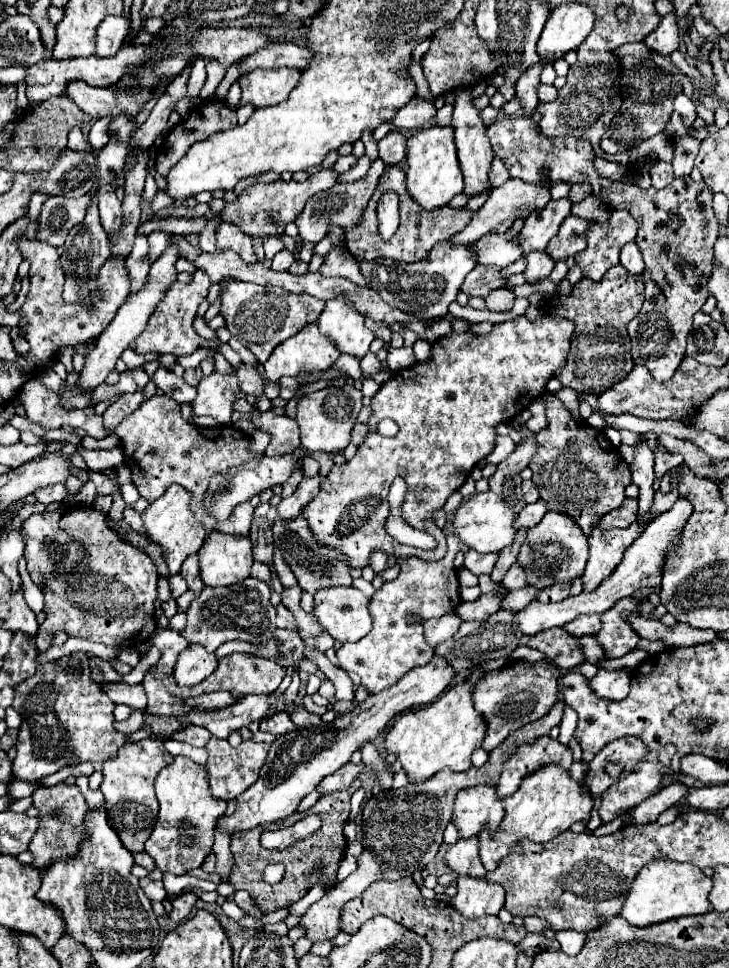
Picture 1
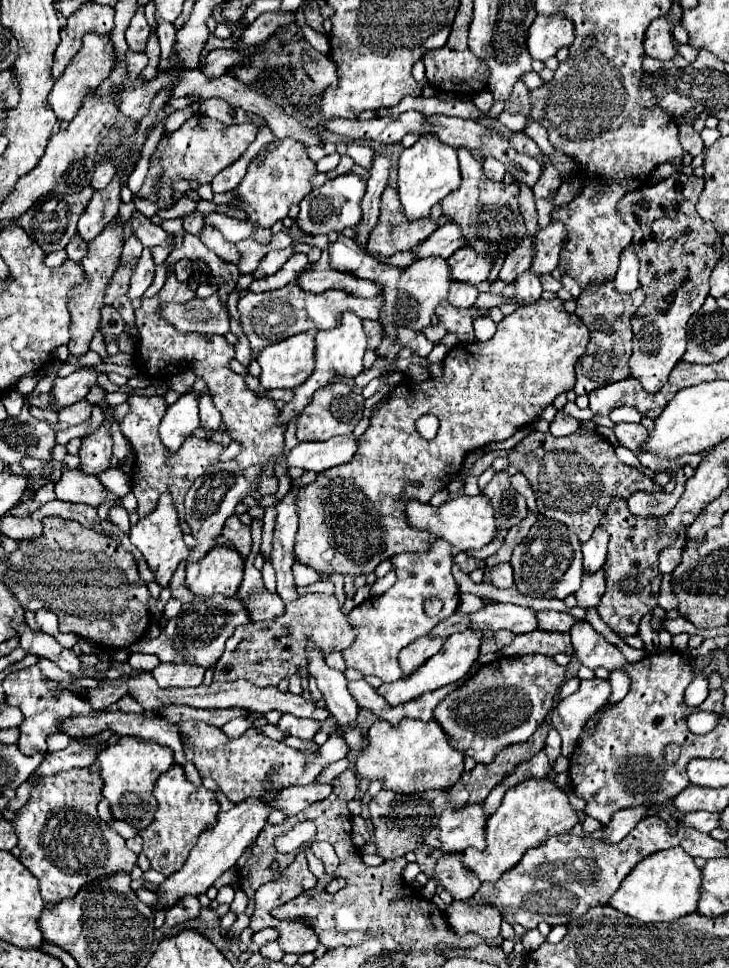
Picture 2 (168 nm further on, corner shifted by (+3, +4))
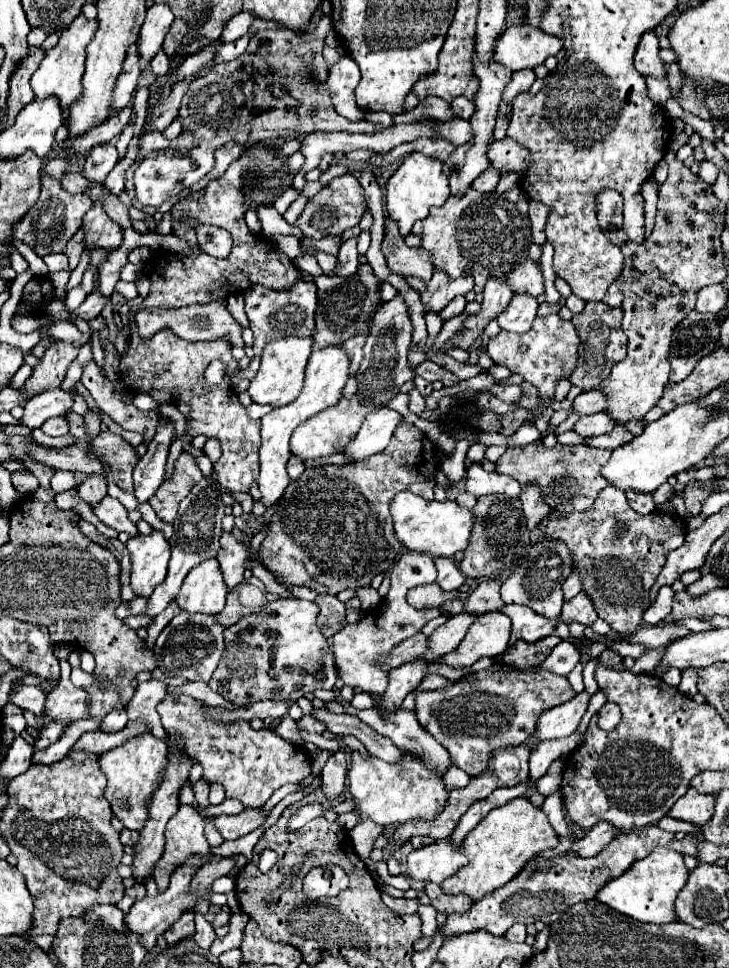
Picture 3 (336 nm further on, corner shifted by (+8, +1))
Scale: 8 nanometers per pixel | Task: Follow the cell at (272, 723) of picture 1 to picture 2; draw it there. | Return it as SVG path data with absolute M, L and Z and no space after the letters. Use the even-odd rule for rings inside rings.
M283 714L281 716L281 722L277 724L281 730L289 732L291 736L299 736L299 738L313 738L319 728L321 728L321 722L317 720L307 720L307 718L297 718L293 714Z

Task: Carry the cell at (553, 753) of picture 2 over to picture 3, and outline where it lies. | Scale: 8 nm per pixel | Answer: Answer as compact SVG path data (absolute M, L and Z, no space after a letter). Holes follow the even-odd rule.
M554 761L546 775L536 781L536 791L542 795L550 795L560 789L560 781L562 781L562 761Z

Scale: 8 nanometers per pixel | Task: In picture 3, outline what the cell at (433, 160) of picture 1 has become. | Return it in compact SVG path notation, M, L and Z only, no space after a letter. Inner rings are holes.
M410 153L404 157L402 165L386 183L386 213L398 223L400 235L406 237L414 221L428 217L432 207L442 207L450 195L448 175L444 175L442 161L436 157L426 157L422 153Z

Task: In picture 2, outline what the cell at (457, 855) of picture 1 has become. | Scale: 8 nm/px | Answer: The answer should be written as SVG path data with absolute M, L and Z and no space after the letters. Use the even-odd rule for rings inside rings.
M445 854L435 866L437 880L455 900L471 898L481 886L479 878L461 864L461 856L463 854Z

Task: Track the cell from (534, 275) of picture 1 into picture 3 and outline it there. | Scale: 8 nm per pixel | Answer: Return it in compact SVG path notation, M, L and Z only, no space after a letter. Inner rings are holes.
M516 293L508 307L498 315L498 325L506 331L524 333L532 327L536 311L538 311L536 297L528 293Z

